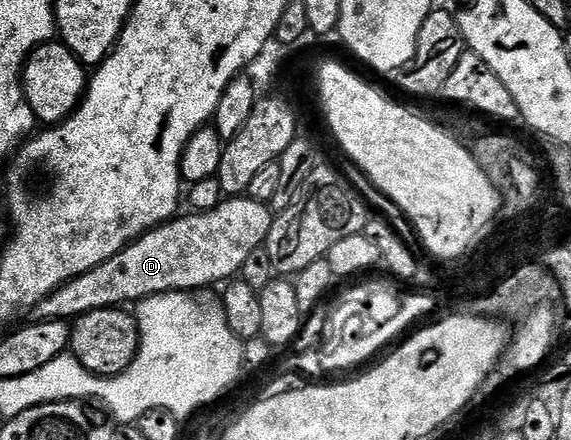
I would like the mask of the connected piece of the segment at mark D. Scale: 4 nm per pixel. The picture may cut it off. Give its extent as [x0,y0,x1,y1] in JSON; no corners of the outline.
[32,196,275,321]

